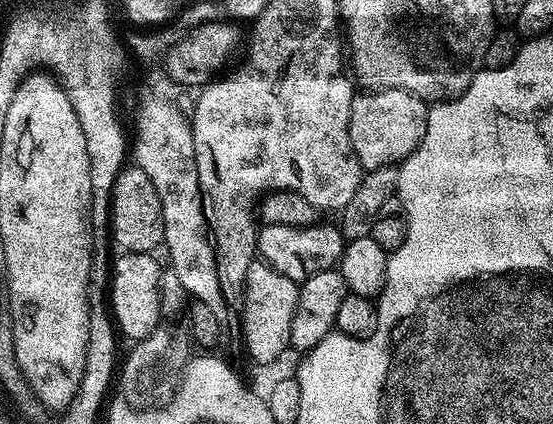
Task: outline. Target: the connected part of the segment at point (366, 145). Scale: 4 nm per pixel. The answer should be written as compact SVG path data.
M384 87L367 90L371 91L365 92L364 95L363 92L356 94L349 113L349 141L353 145L353 153L357 153L357 161L363 166L364 172L382 167L394 167L402 164L404 159L408 159L417 149L417 145L421 145L421 137L425 137L429 110L428 104L424 100L405 89Z

